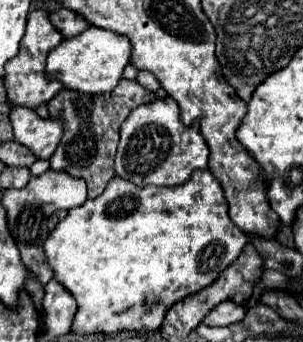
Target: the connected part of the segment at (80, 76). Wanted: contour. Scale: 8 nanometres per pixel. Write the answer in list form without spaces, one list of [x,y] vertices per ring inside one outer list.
[[[89,27],[77,37],[69,37],[61,41],[47,57],[47,77],[61,81],[67,89],[81,93],[109,93],[121,81],[123,69],[129,63],[133,53],[133,45],[125,35],[117,35],[115,31],[105,31],[101,27]]]

